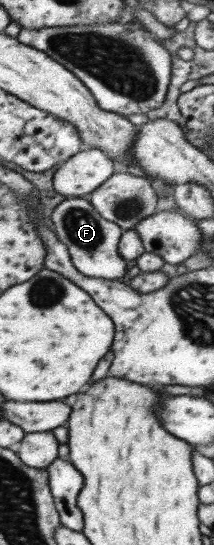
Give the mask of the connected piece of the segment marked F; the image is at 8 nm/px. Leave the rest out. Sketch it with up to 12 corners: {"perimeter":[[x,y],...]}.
{"perimeter":[[66,197],[48,219],[85,277],[122,282],[122,229],[88,197]]}

